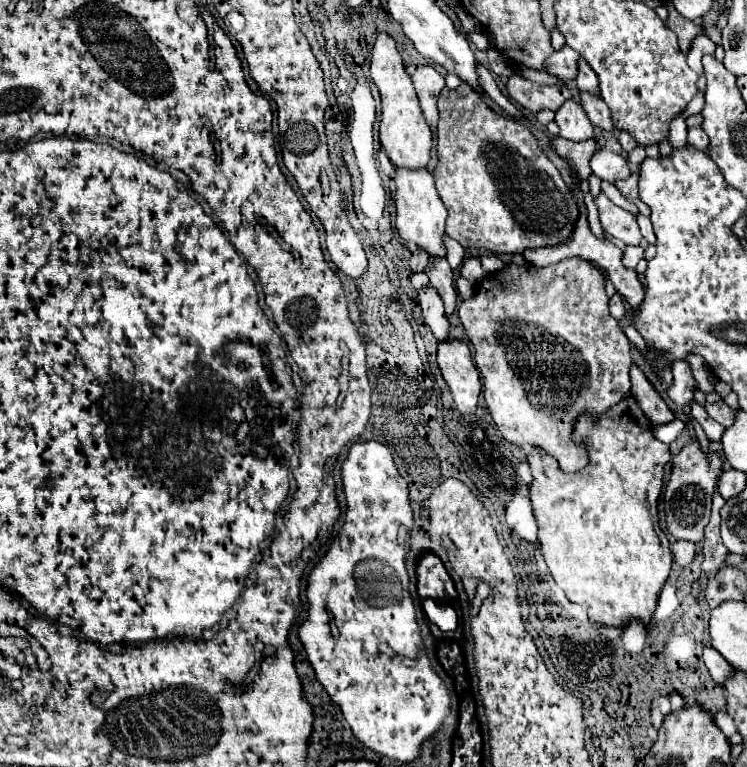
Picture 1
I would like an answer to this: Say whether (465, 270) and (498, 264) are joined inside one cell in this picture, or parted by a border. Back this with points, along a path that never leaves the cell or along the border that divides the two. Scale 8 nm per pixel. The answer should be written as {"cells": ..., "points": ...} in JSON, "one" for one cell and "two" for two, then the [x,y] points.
{"cells":"two","points":[[479,255],[480,261],[482,262],[482,267],[484,267],[484,269],[488,271],[489,274]]}

